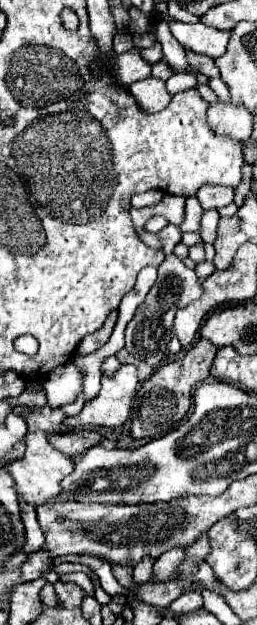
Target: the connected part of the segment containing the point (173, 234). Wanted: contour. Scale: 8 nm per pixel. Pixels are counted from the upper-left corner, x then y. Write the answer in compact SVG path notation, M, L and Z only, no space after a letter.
M167 224L163 230L157 232L157 236L161 238L161 246L163 246L165 254L171 254L173 246L181 242L181 230L175 224Z

